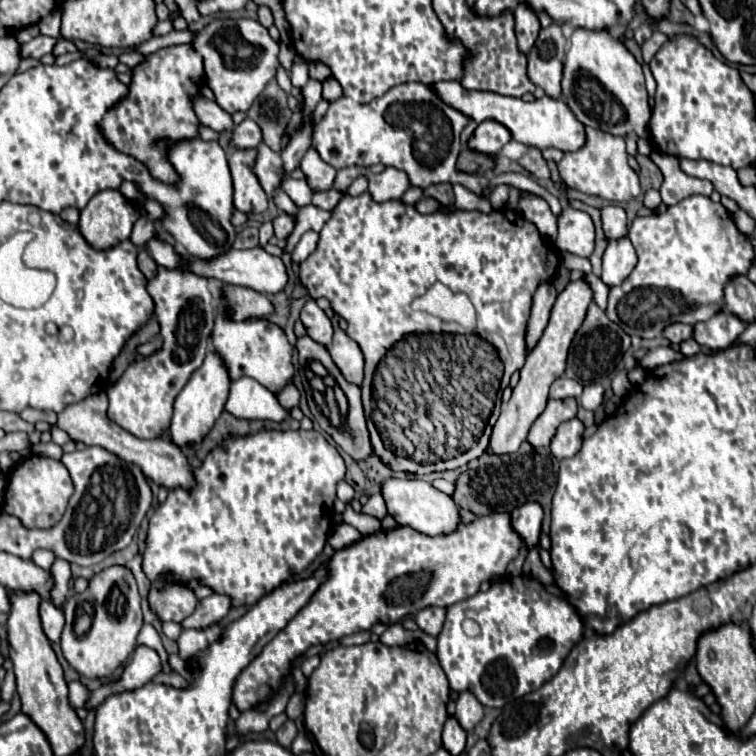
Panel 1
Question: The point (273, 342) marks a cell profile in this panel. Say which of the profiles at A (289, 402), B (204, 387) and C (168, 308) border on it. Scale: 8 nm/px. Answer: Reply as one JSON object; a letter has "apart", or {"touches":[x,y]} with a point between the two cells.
{"A":{"touches":[283,388]},"B":{"touches":[222,362]},"C":{"touches":[214,320]}}

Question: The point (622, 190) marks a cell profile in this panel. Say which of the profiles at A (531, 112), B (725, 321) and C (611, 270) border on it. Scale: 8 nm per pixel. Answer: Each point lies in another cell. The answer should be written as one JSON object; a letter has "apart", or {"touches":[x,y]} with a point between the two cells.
{"A":{"touches":[580,147]},"B":"apart","C":"apart"}

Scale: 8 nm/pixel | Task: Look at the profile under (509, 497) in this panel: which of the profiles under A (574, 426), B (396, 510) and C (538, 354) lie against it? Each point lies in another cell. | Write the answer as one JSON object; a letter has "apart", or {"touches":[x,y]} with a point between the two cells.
{"A":{"touches":[552,454]},"B":{"touches":[456,504]},"C":{"touches":[506,453]}}

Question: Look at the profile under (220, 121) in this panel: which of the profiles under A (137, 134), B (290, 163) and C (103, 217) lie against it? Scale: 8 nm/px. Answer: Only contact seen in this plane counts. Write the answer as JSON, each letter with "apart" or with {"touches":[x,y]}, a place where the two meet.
{"A":{"touches":[194,111]},"B":"apart","C":"apart"}

